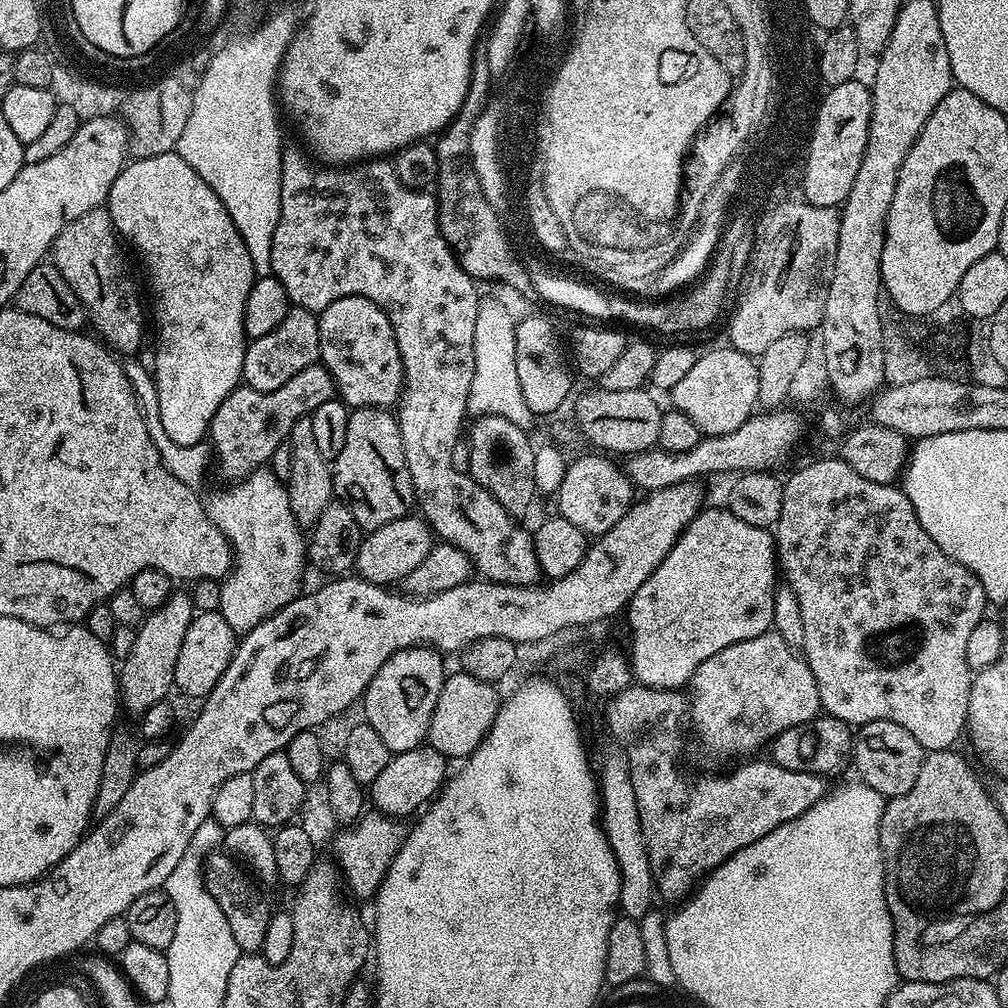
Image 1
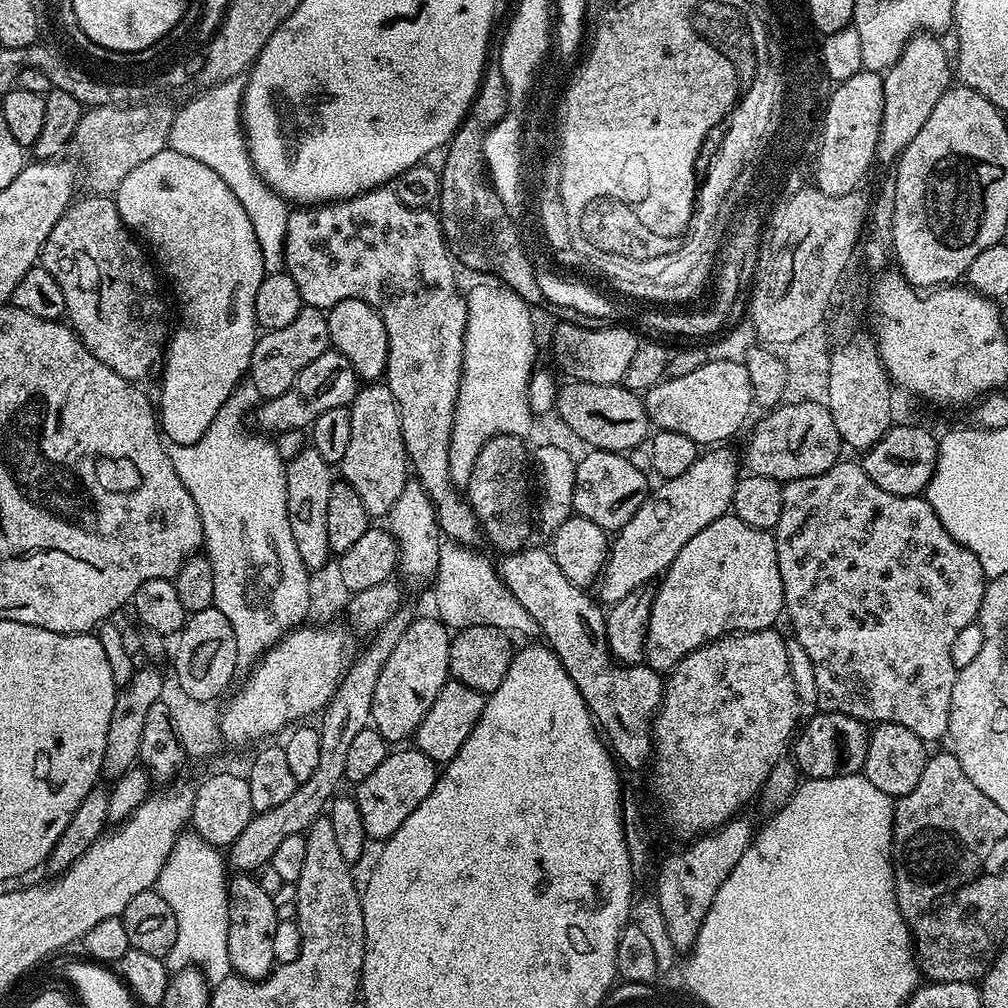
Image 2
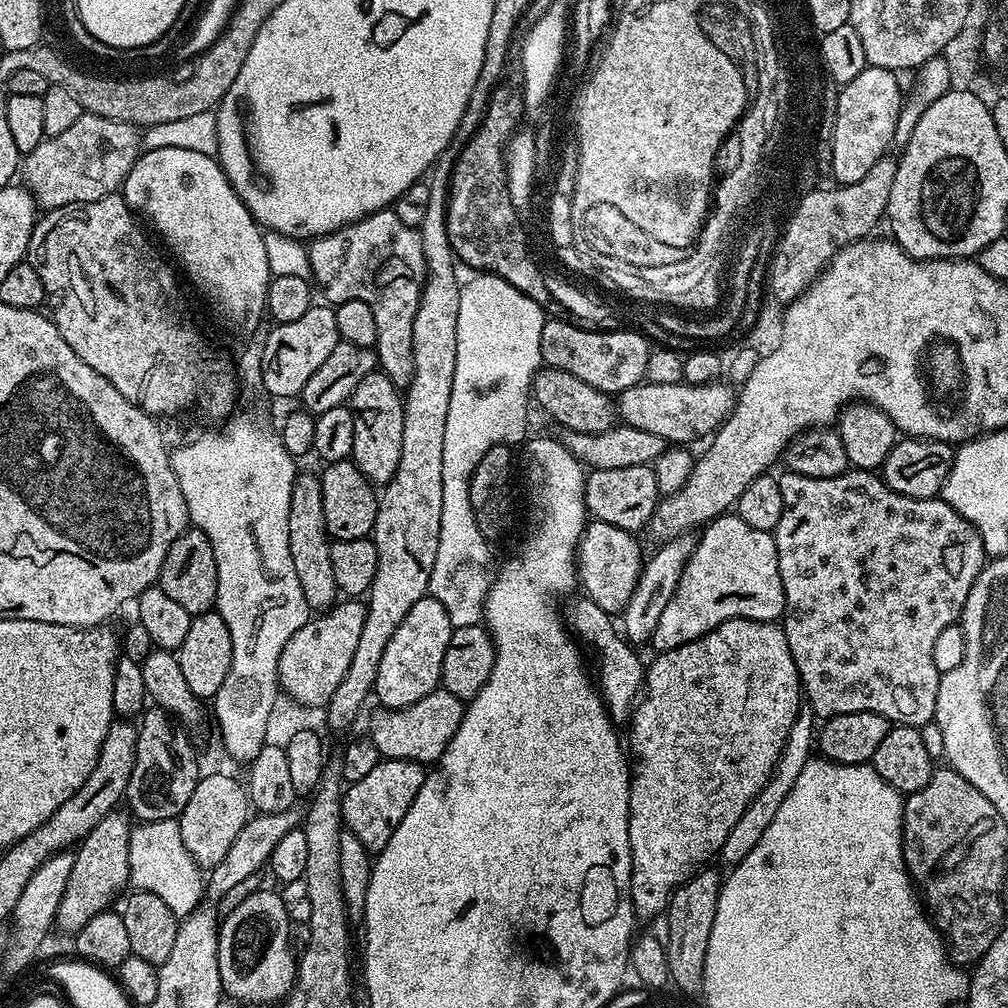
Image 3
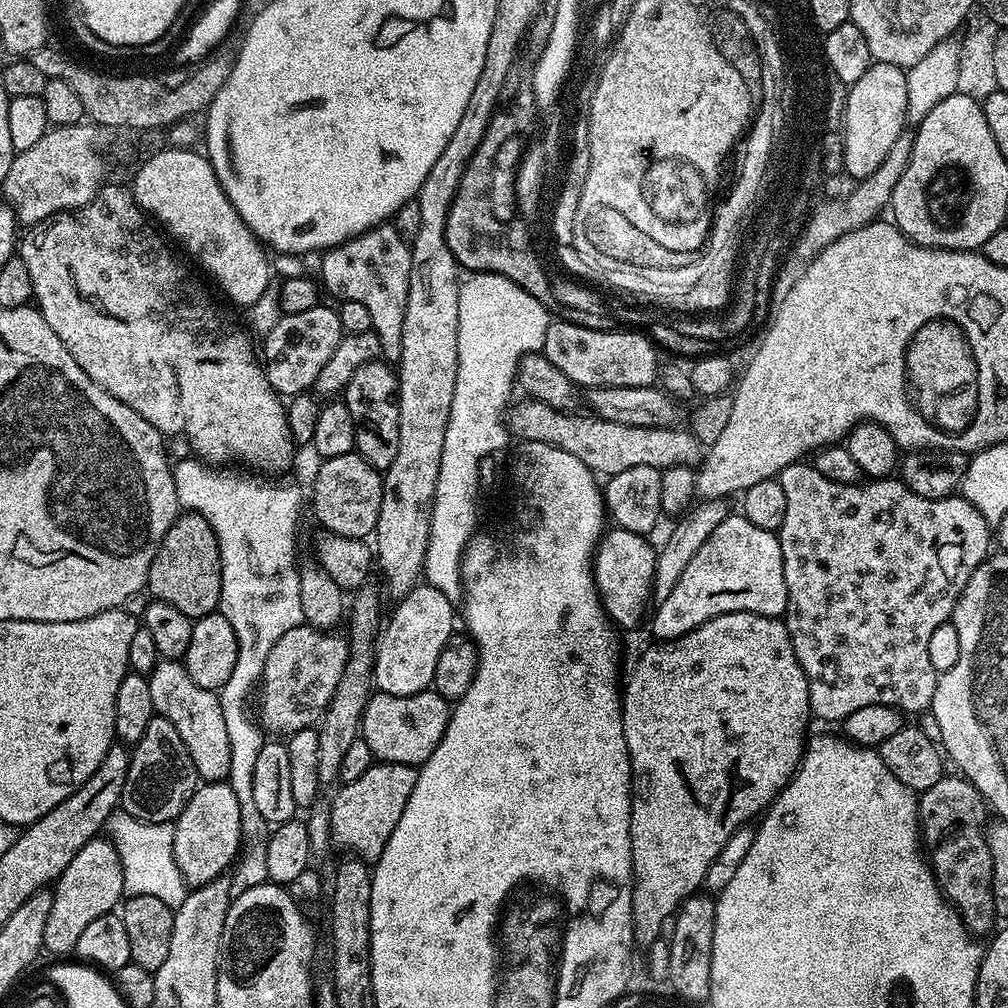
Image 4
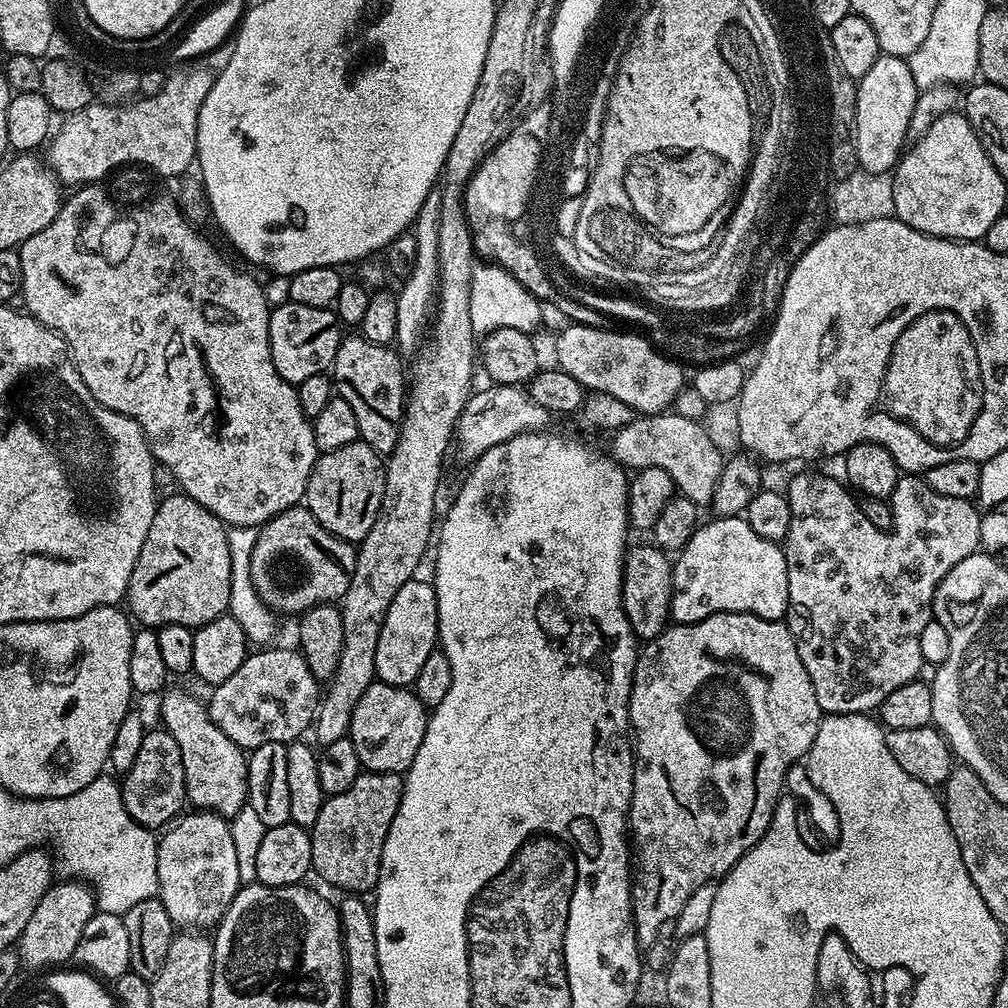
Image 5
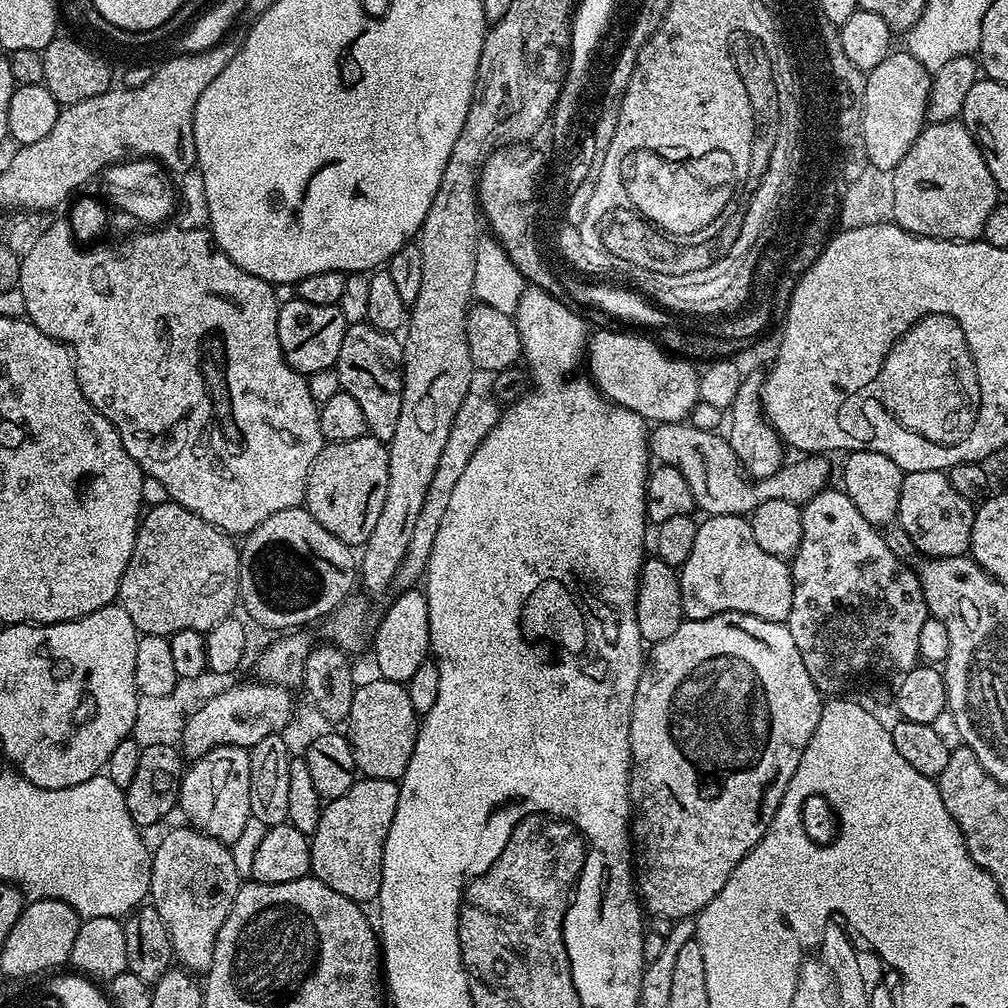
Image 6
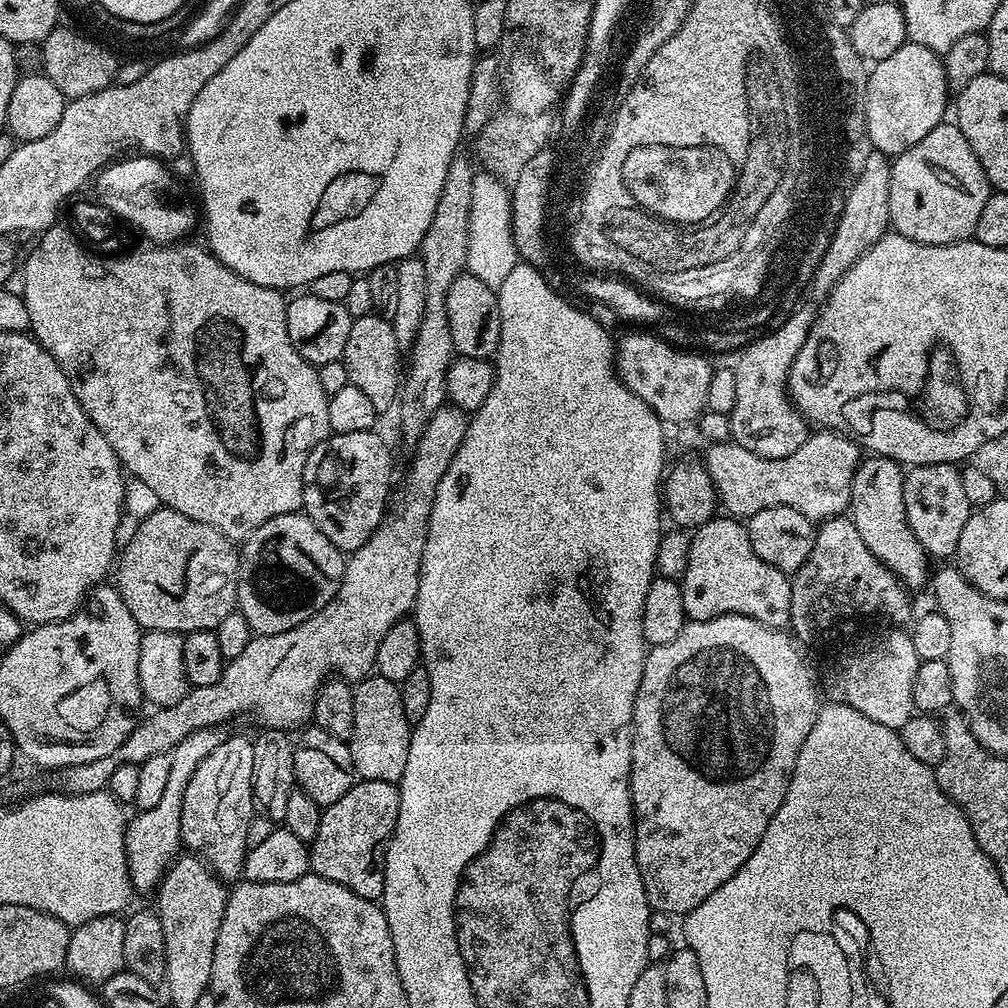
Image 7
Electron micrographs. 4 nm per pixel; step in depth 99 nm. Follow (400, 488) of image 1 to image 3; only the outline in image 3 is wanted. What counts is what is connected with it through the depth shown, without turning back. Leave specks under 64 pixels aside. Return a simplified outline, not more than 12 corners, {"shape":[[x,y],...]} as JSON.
{"shape":[[384,372],[350,401],[350,459],[373,485],[402,458],[404,402]]}

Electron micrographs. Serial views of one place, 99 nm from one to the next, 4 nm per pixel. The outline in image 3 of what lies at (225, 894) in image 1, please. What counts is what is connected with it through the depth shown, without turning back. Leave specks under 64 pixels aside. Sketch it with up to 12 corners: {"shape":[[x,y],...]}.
{"shape":[[259,890],[223,917],[224,996],[276,1004],[296,983],[288,908]]}

